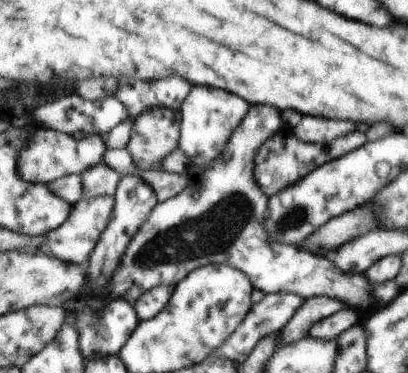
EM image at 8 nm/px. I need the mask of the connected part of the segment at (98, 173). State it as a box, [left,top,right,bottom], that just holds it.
[80,162,120,197]

